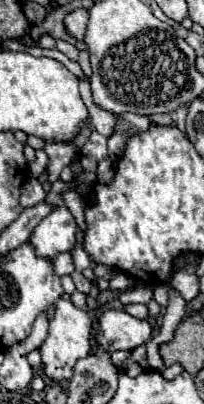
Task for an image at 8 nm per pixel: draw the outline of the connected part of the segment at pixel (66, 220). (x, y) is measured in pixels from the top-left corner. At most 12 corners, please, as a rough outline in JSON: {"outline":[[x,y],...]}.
{"outline":[[54,209],[28,239],[38,257],[56,257],[76,241],[76,221]]}

